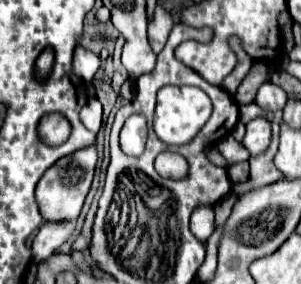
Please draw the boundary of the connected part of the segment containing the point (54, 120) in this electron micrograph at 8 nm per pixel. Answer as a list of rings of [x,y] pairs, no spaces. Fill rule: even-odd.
[[[48,114],[40,120],[40,138],[48,144],[60,144],[66,140],[66,118],[62,114]]]

